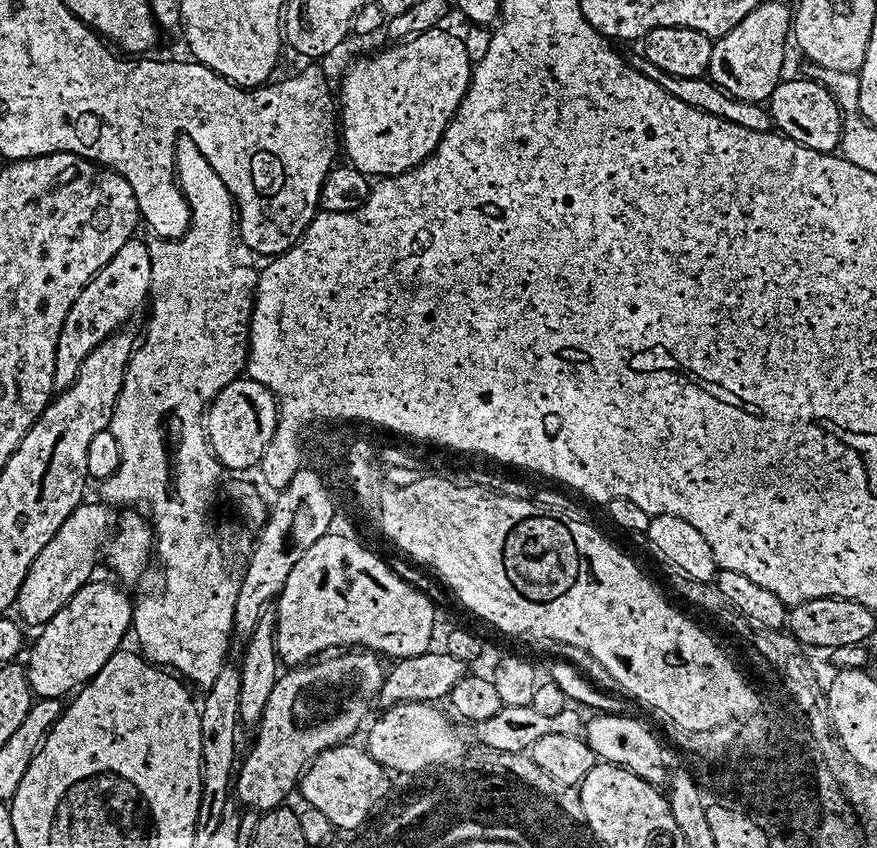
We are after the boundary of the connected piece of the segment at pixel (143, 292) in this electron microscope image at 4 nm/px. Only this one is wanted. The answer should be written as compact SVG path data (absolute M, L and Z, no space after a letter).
M138 240L128 241L101 269L92 275L92 280L78 294L62 330L58 334L56 361L54 362L53 385L63 390L72 385L86 354L94 350L106 337L119 332L124 324L149 299L152 292L152 259L150 247Z

